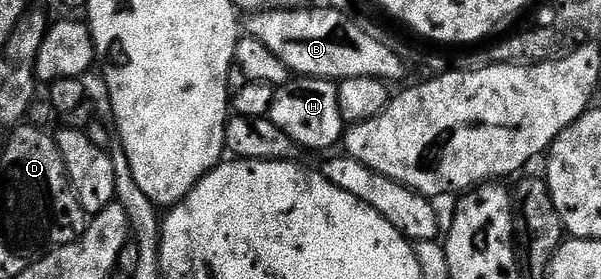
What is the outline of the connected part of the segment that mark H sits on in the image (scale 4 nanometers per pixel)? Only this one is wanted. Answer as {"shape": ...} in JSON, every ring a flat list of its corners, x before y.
{"shape":[[296,77,279,86,272,99,272,107,268,114,272,123,285,131,301,148,326,149,334,143,341,142,346,130,346,122,340,115,338,86,329,78,322,77]]}

